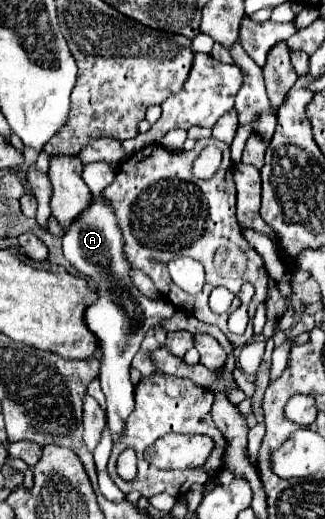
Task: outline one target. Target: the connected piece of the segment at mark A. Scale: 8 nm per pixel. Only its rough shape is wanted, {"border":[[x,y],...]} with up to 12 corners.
{"border":[[103,191],[63,235],[93,283],[83,319],[99,343],[113,441],[135,407],[131,359],[175,307],[133,285]]}

